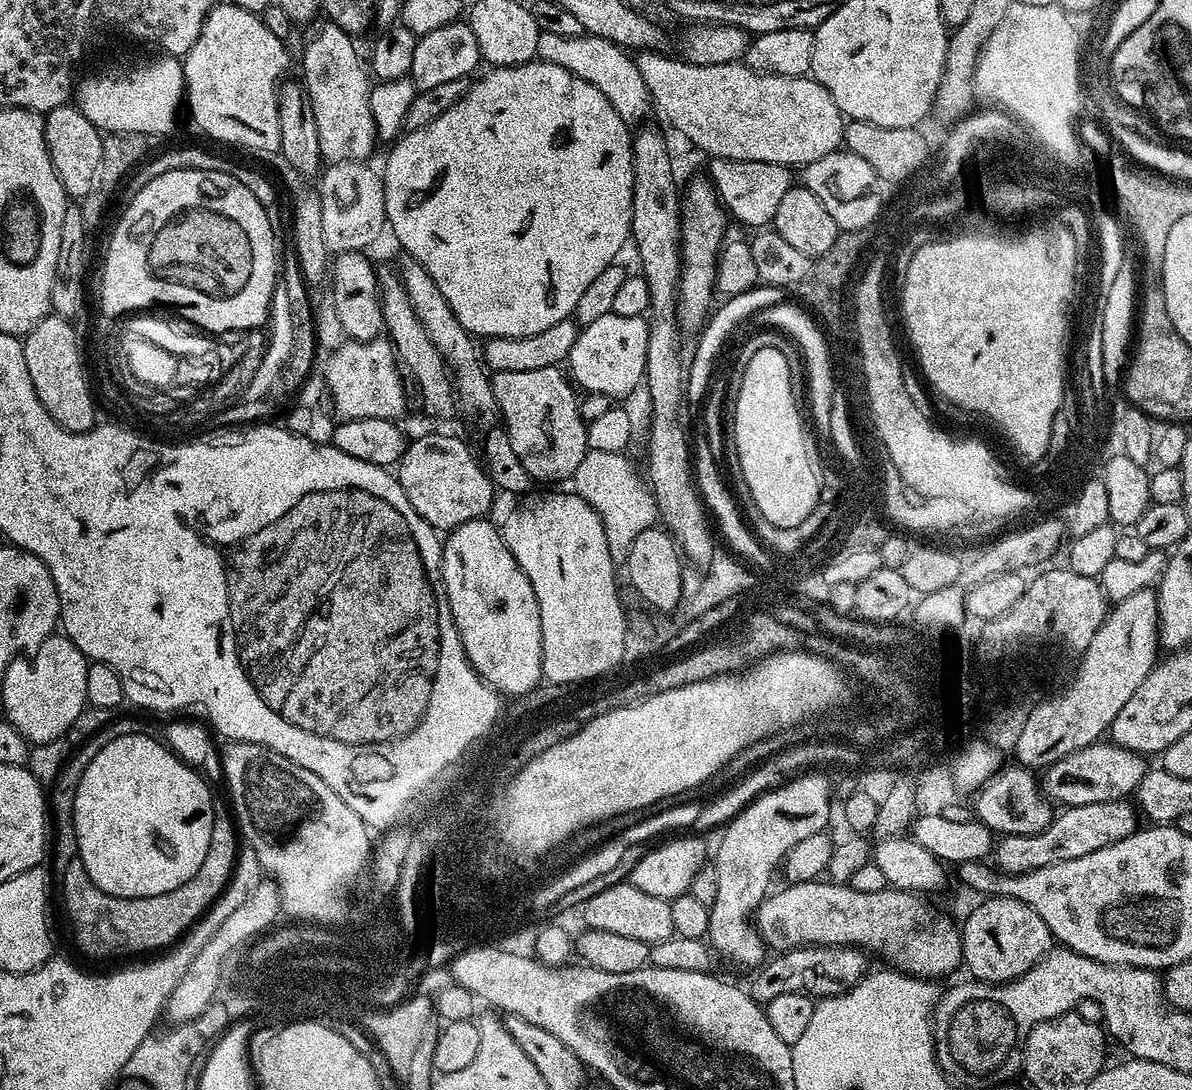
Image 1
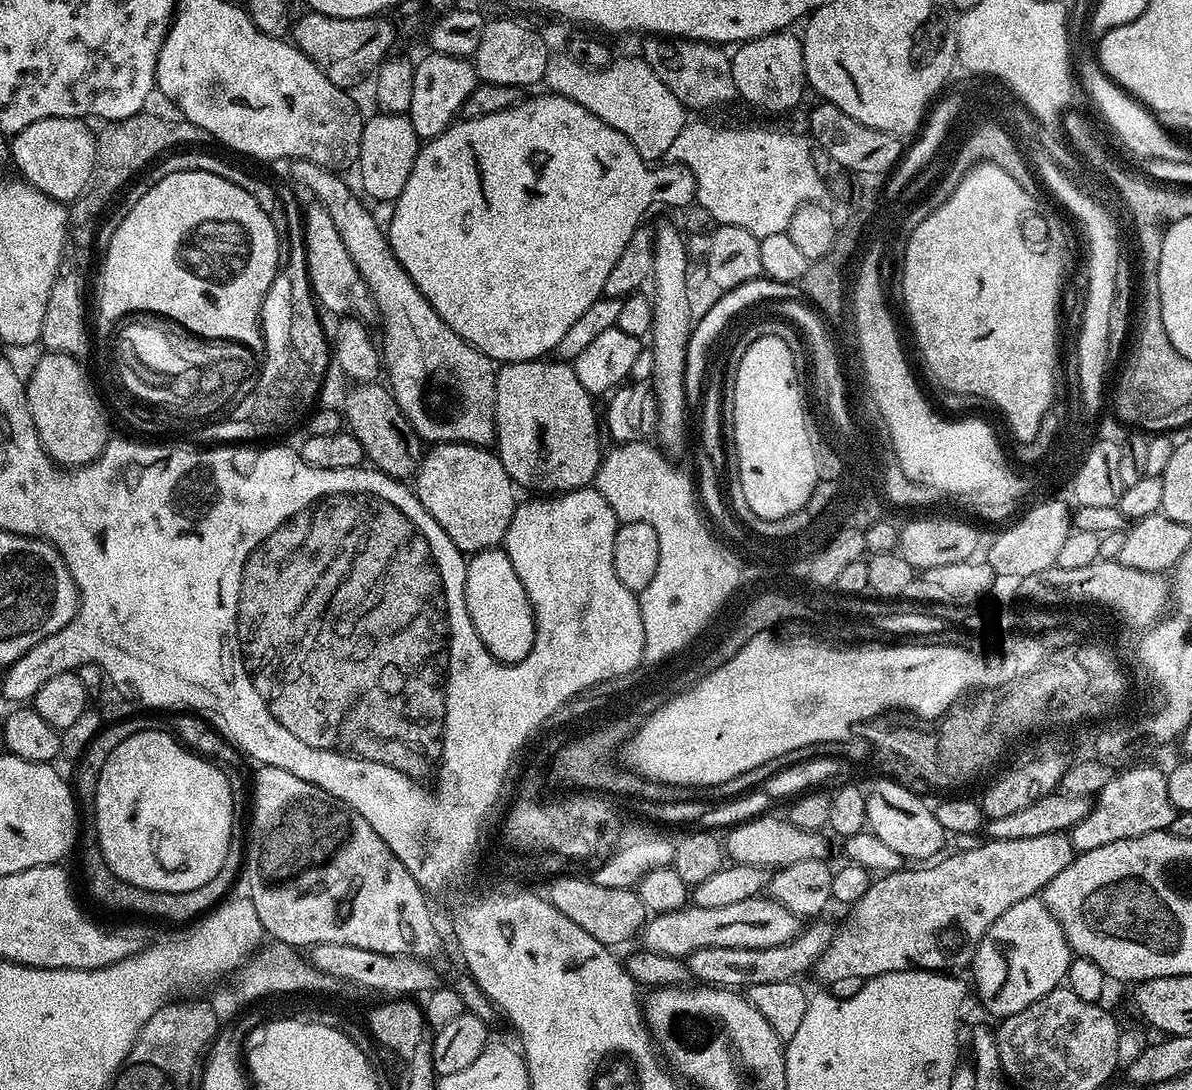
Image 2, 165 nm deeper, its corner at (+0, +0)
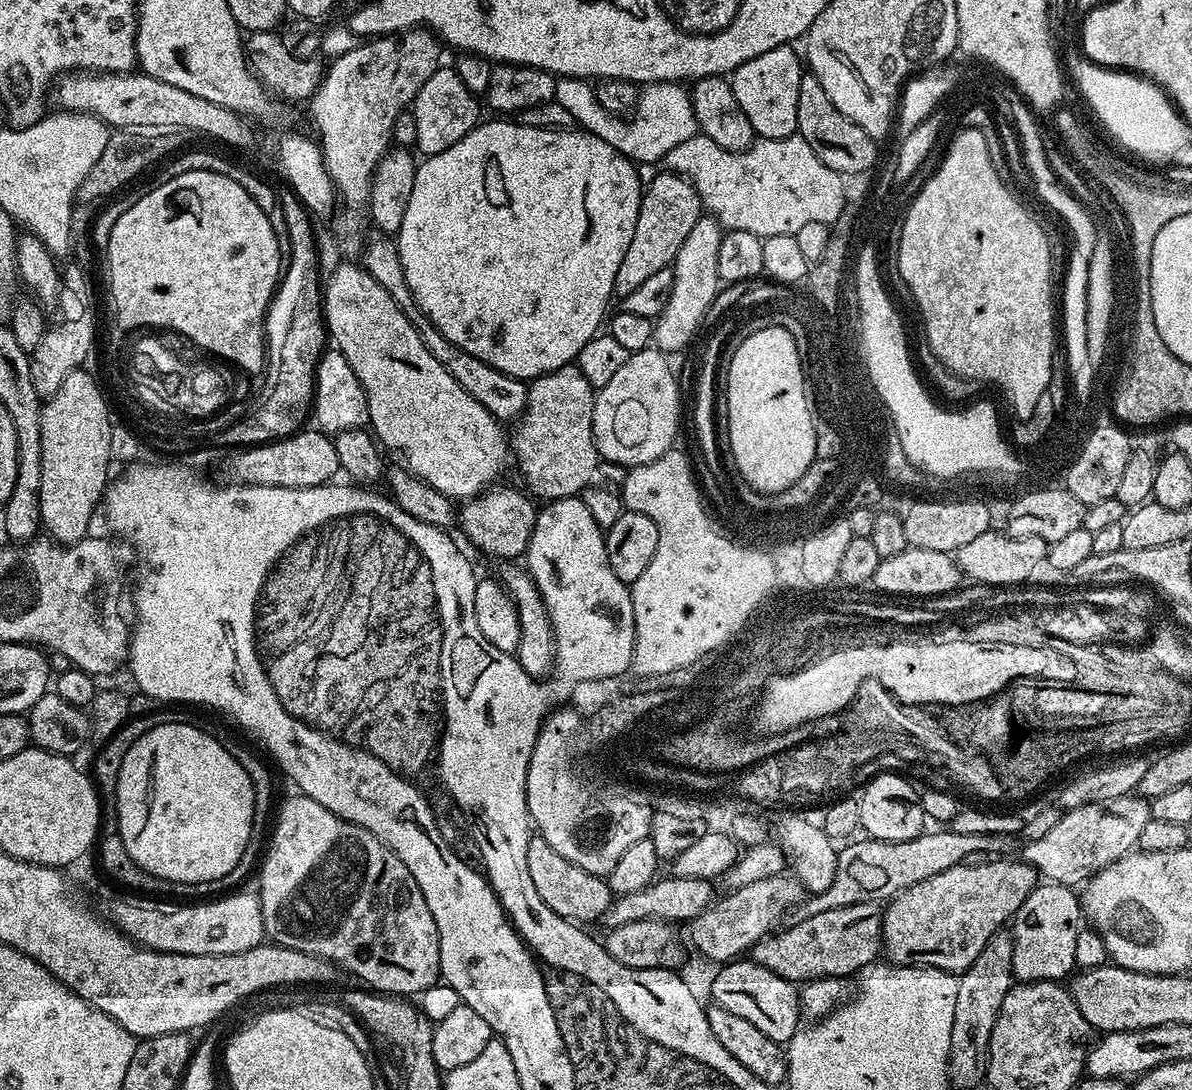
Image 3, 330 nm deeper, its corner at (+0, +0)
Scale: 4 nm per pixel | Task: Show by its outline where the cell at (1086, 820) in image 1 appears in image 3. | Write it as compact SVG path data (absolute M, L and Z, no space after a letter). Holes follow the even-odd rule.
M989 858L984 865L976 866L956 864L950 870L927 876L922 882L905 888L899 896L893 896L883 909L883 955L896 966L937 968L953 974L965 972L974 962L974 958L982 954L982 946L986 946L993 934L1001 931L1016 915L1037 883L1036 869L1020 858Z

